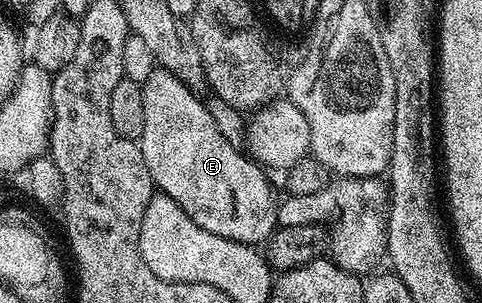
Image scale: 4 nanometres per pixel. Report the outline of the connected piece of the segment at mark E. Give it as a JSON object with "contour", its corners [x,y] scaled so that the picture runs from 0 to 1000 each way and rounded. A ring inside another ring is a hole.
{"contour":[[[324,224],[293,274],[301,350],[301,416],[286,455],[297,525],[313,571],[315,604],[336,637],[349,640],[417,752],[463,779],[483,799],[546,805],[575,746],[575,653],[562,644],[562,614],[548,551],[496,495],[454,432],[442,380],[407,300],[394,297],[359,238]]]}

